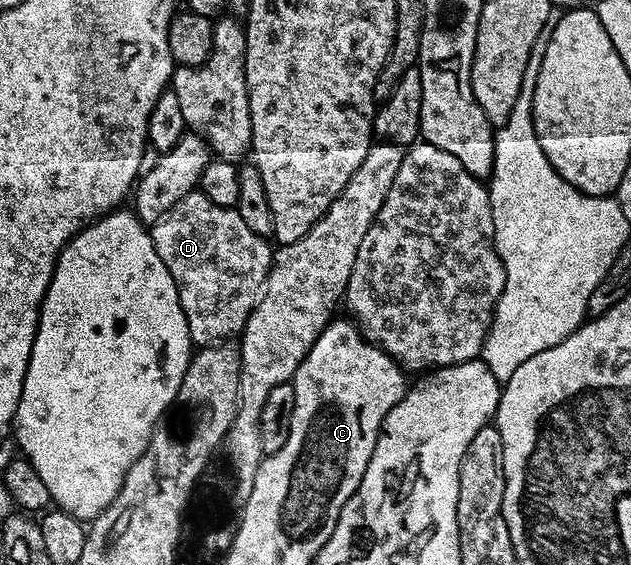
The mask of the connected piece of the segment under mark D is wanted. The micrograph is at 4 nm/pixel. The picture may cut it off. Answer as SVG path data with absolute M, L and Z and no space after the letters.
M201 190L190 192L150 228L150 237L168 266L180 294L184 318L188 318L194 346L221 344L237 337L246 327L270 273L271 241L252 234L237 208L208 202Z

